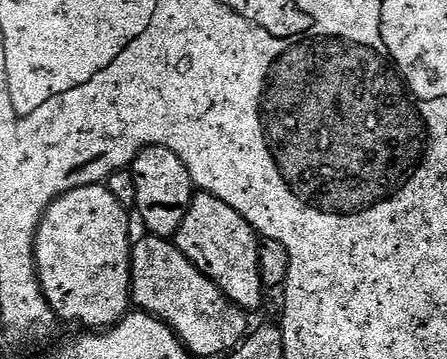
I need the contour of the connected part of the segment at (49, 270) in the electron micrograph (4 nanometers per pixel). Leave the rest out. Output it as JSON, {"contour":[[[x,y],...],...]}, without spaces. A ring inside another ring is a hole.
{"contour":[[[99,182],[94,185],[84,185],[78,189],[70,189],[62,197],[55,199],[46,209],[46,213],[40,222],[40,228],[36,230],[36,271],[40,275],[40,285],[44,294],[44,299],[52,307],[61,320],[68,323],[81,323],[84,329],[107,329],[120,322],[125,315],[129,314],[133,306],[132,301],[132,245],[134,234],[128,228],[128,215],[125,204],[117,201],[114,193],[108,190],[107,186]]]}

